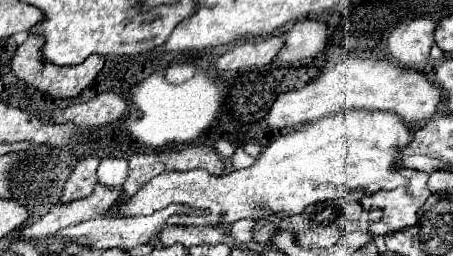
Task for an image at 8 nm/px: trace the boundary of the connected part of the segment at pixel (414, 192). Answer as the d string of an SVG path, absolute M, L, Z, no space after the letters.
M407 169L407 171L409 171L407 187L397 187L393 191L377 191L375 195L365 197L361 201L365 209L383 211L381 221L371 225L373 235L387 235L415 225L419 207L423 207L423 203L433 195L433 191L427 187L429 181L427 173L415 169Z

